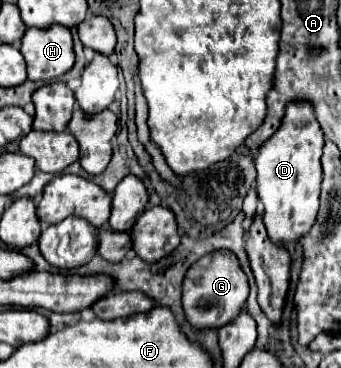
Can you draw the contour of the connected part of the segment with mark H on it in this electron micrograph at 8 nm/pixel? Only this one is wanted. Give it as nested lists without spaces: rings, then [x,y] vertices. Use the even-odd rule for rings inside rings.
[[[29,27],[21,39],[21,53],[25,55],[31,81],[57,79],[75,63],[73,39],[67,27],[49,27],[49,31]]]

